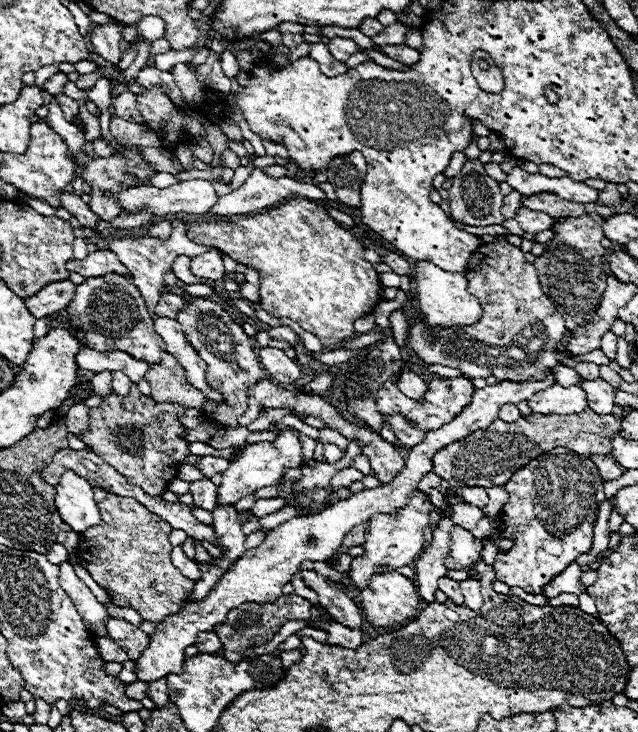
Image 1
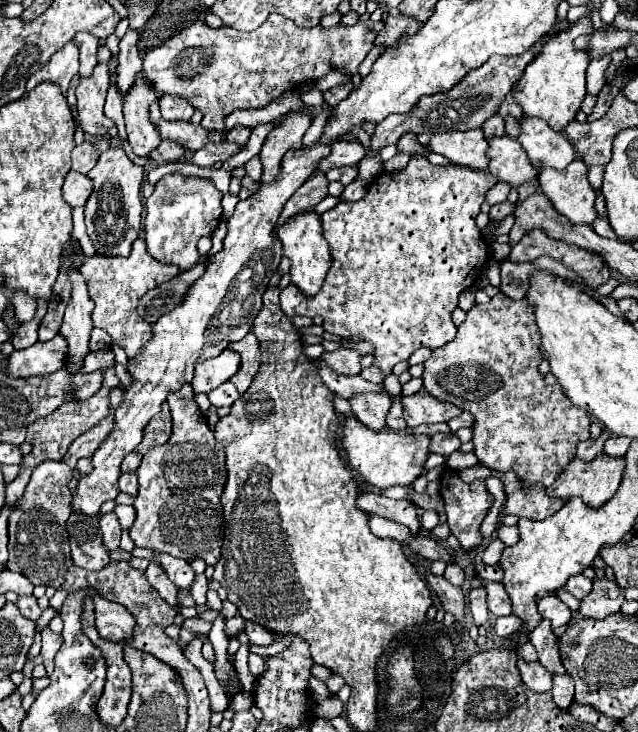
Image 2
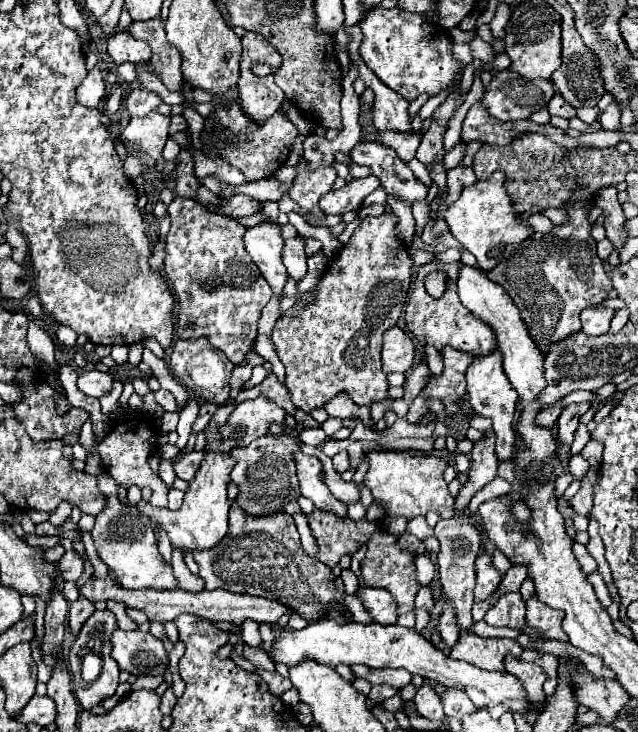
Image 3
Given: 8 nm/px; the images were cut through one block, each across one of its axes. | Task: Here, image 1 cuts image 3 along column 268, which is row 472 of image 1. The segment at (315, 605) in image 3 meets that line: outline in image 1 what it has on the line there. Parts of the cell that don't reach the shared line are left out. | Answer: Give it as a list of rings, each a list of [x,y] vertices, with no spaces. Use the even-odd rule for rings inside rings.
[[[550,450],[542,454],[542,458],[536,458],[534,462],[528,462],[522,466],[522,470],[516,470],[516,474],[506,482],[506,492],[510,494],[506,506],[502,508],[504,520],[500,528],[506,536],[516,536],[518,542],[508,554],[496,554],[496,580],[512,586],[520,586],[530,594],[540,594],[542,588],[560,574],[570,562],[574,562],[580,554],[590,552],[592,548],[592,532],[596,524],[596,516],[600,510],[600,504],[606,500],[606,494],[602,490],[602,476],[596,468],[596,464],[582,456],[574,454],[572,450]]]

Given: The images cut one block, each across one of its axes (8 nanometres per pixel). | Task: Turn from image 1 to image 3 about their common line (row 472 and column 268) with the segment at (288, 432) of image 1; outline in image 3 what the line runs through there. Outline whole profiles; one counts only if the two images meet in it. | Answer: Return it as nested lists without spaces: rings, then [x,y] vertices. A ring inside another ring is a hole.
[[[258,224],[254,228],[248,228],[244,234],[244,246],[254,264],[260,268],[262,276],[268,280],[274,296],[278,296],[284,290],[286,284],[286,268],[282,264],[282,246],[284,238],[280,234],[278,224]]]

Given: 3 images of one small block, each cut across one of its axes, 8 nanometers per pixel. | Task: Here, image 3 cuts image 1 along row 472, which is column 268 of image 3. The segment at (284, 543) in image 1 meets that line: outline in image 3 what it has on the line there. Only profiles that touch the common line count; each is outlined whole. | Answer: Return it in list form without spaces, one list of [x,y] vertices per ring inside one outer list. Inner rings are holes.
[[[254,398],[254,400],[244,400],[242,404],[236,406],[236,410],[230,416],[230,424],[242,424],[246,428],[244,434],[234,434],[238,440],[238,446],[248,446],[254,438],[260,438],[268,432],[268,426],[272,422],[284,424],[286,412],[270,402],[268,398]]]

